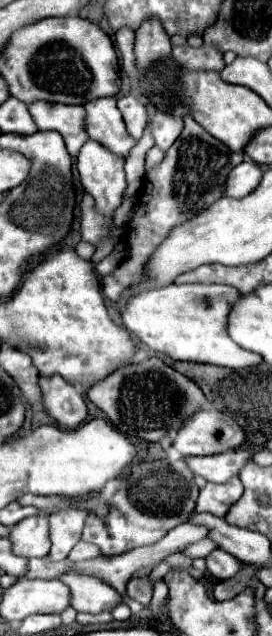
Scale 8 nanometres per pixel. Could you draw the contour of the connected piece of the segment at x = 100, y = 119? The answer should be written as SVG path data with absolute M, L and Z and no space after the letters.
M96 99L84 105L86 109L86 131L90 139L104 145L108 151L128 157L136 139L128 135L124 119L116 107L116 99Z

